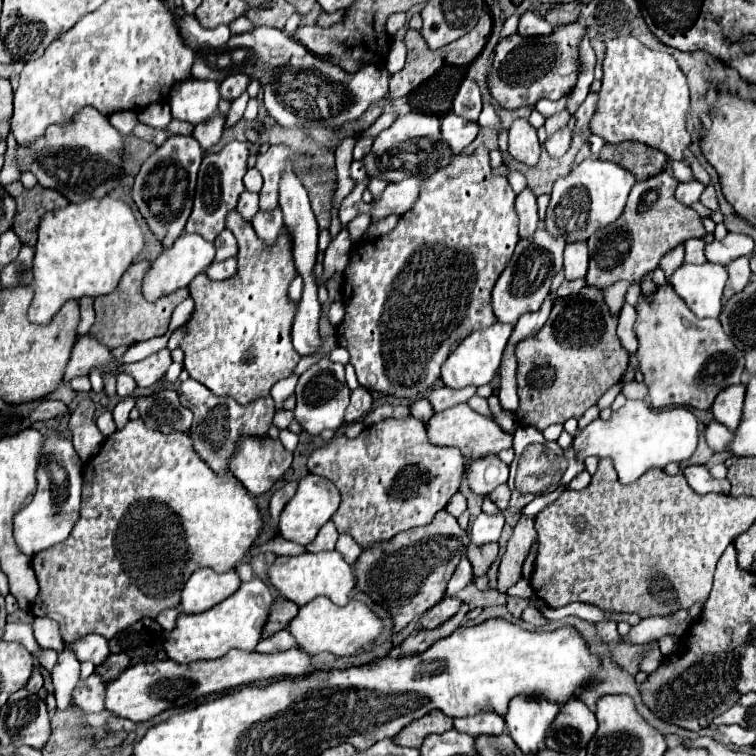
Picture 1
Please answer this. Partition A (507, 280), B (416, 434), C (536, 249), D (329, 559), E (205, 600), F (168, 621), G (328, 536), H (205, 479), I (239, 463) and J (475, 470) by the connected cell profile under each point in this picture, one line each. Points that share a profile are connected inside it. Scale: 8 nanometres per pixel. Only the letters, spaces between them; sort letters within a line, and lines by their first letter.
A C
B
D
E
F
G
H
I
J

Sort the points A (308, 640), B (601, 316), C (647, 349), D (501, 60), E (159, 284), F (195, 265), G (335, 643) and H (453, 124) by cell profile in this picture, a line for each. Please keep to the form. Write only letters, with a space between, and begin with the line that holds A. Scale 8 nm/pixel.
A G
B
C
D
E F
H

